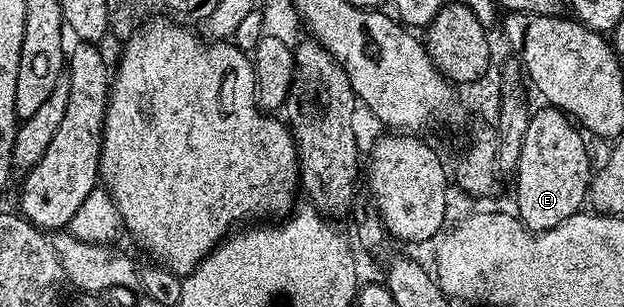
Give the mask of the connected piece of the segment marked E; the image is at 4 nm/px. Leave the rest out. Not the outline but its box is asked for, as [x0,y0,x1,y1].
[516,106,592,234]

